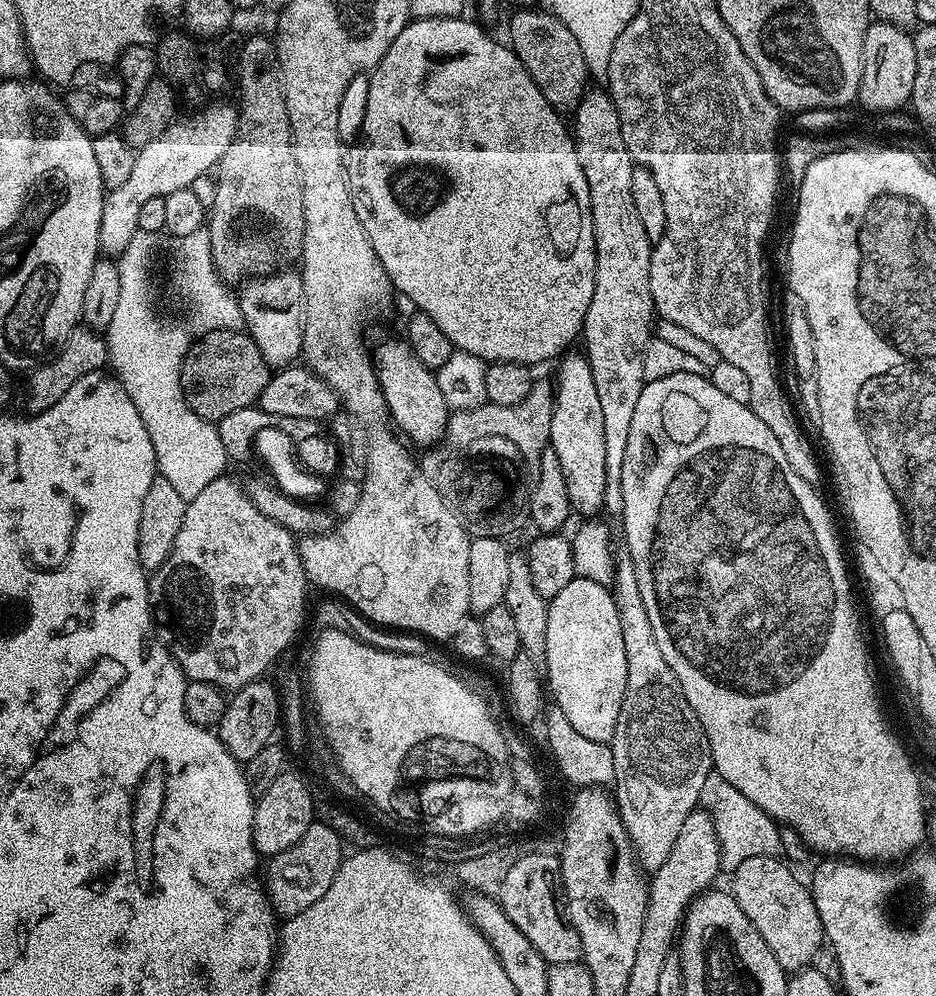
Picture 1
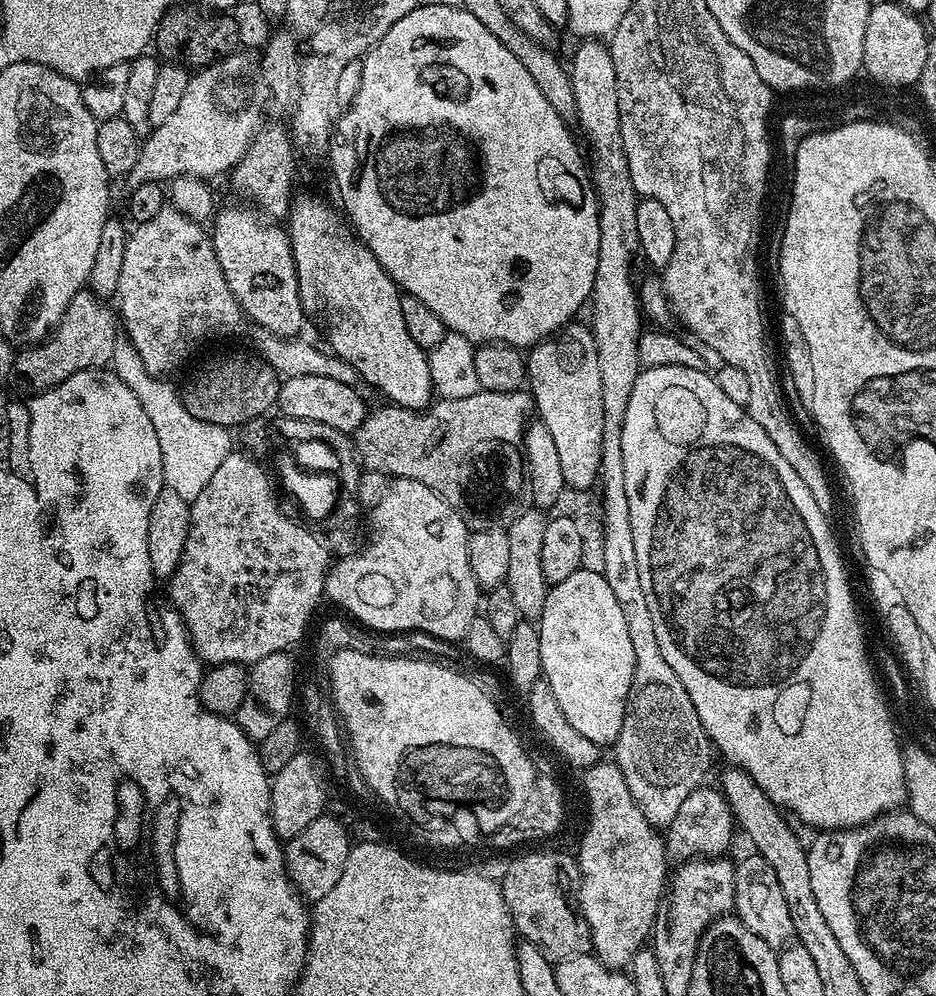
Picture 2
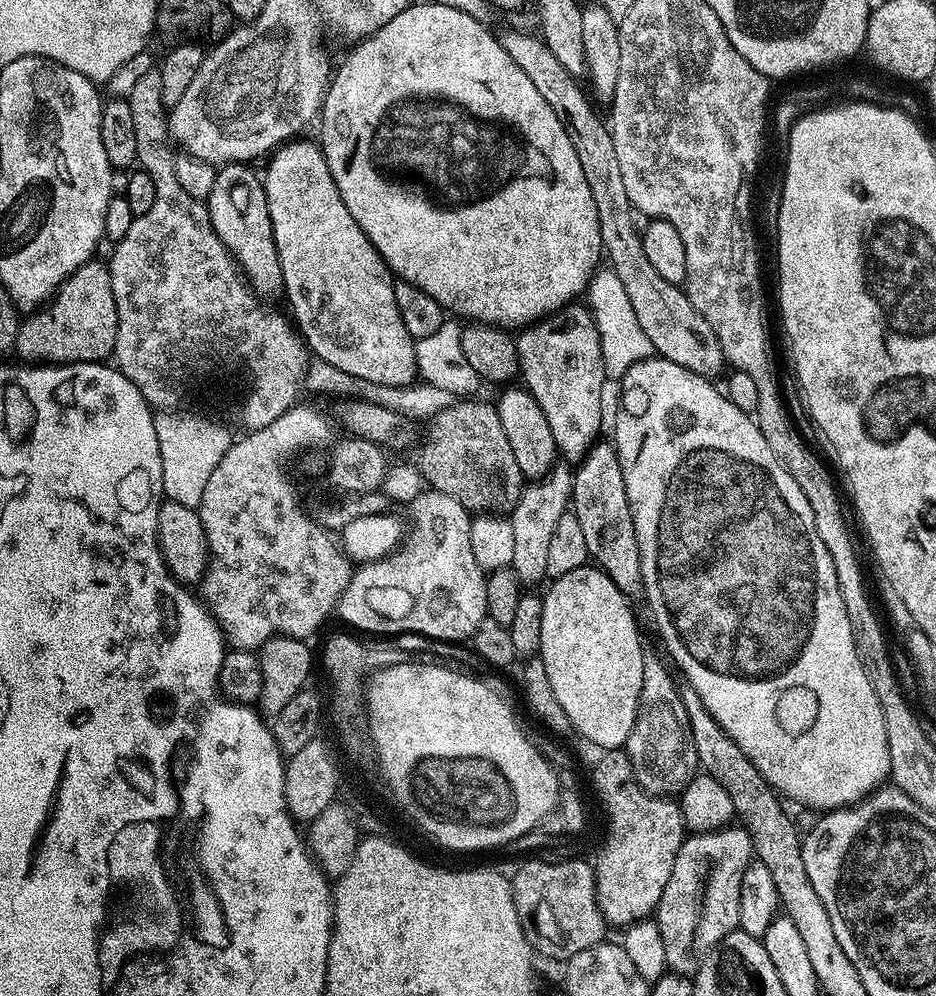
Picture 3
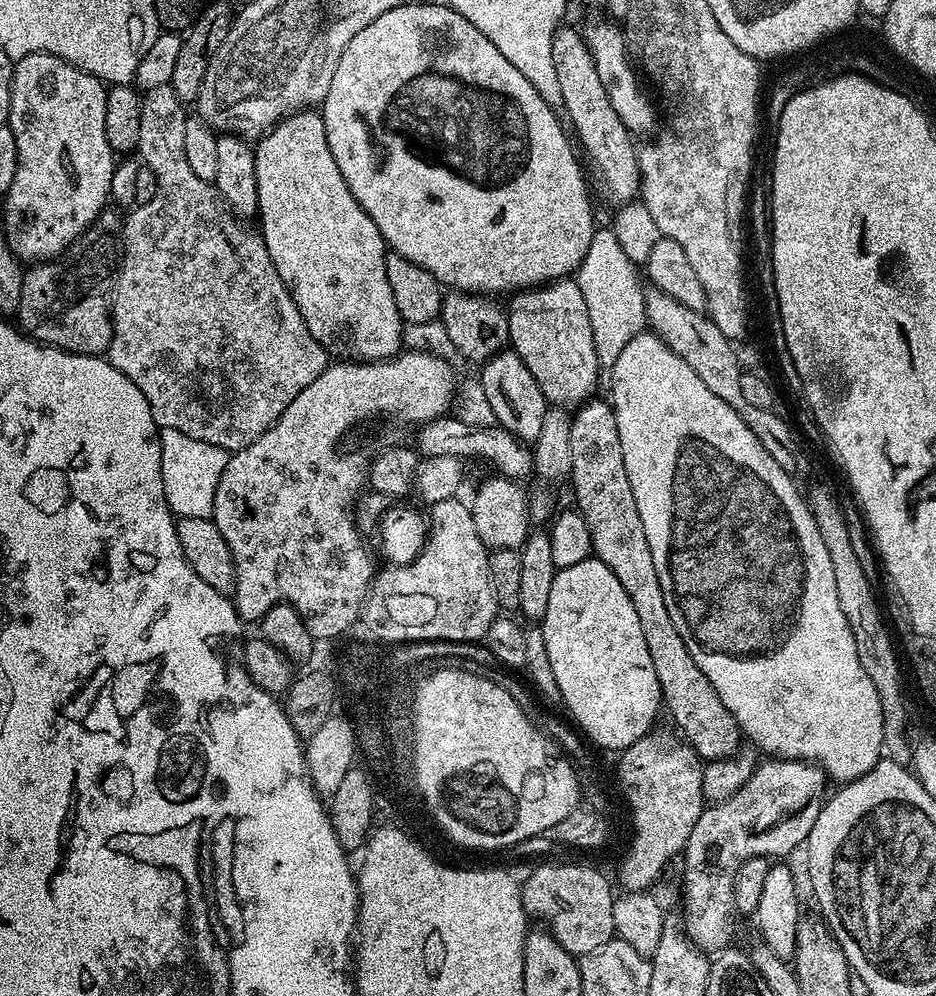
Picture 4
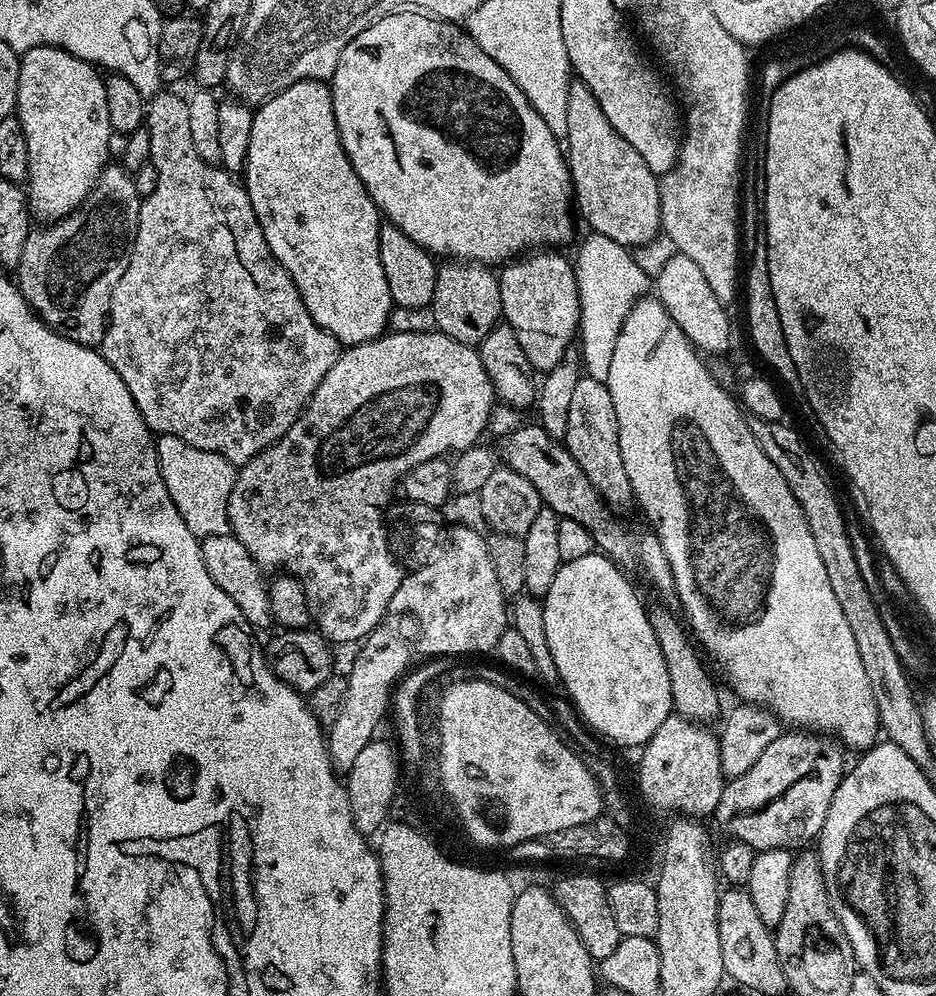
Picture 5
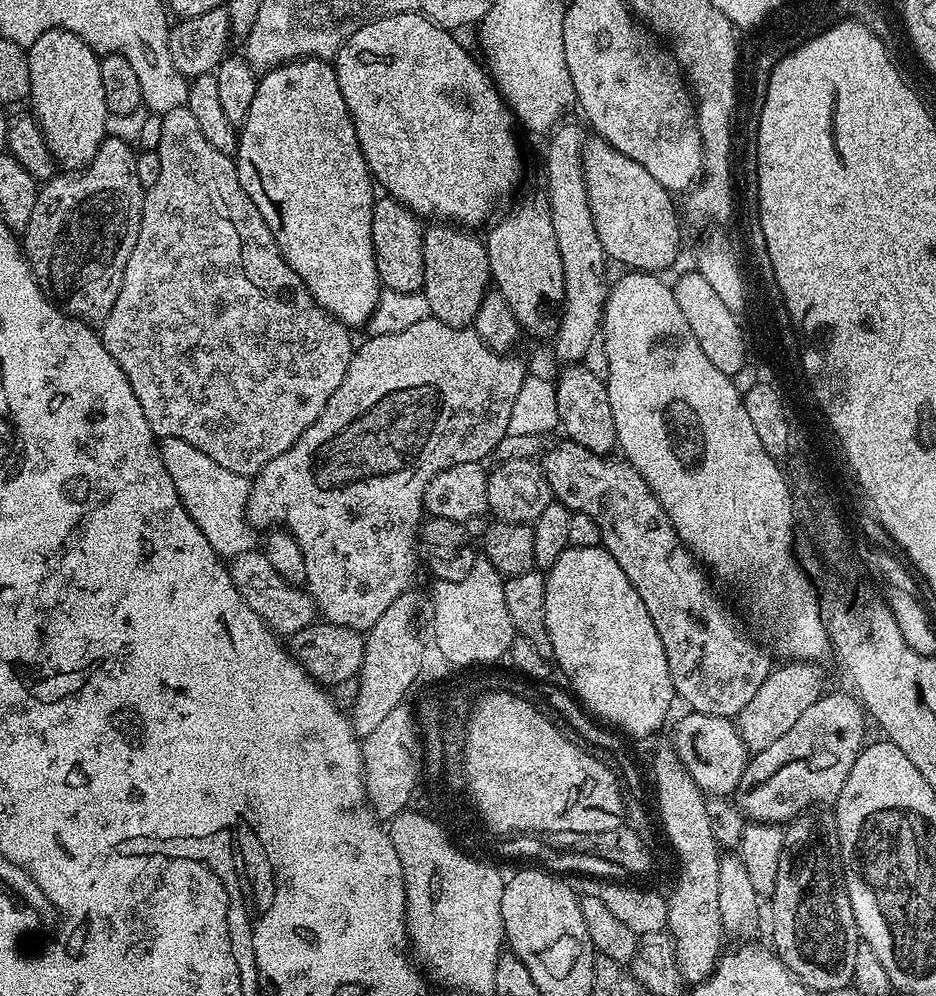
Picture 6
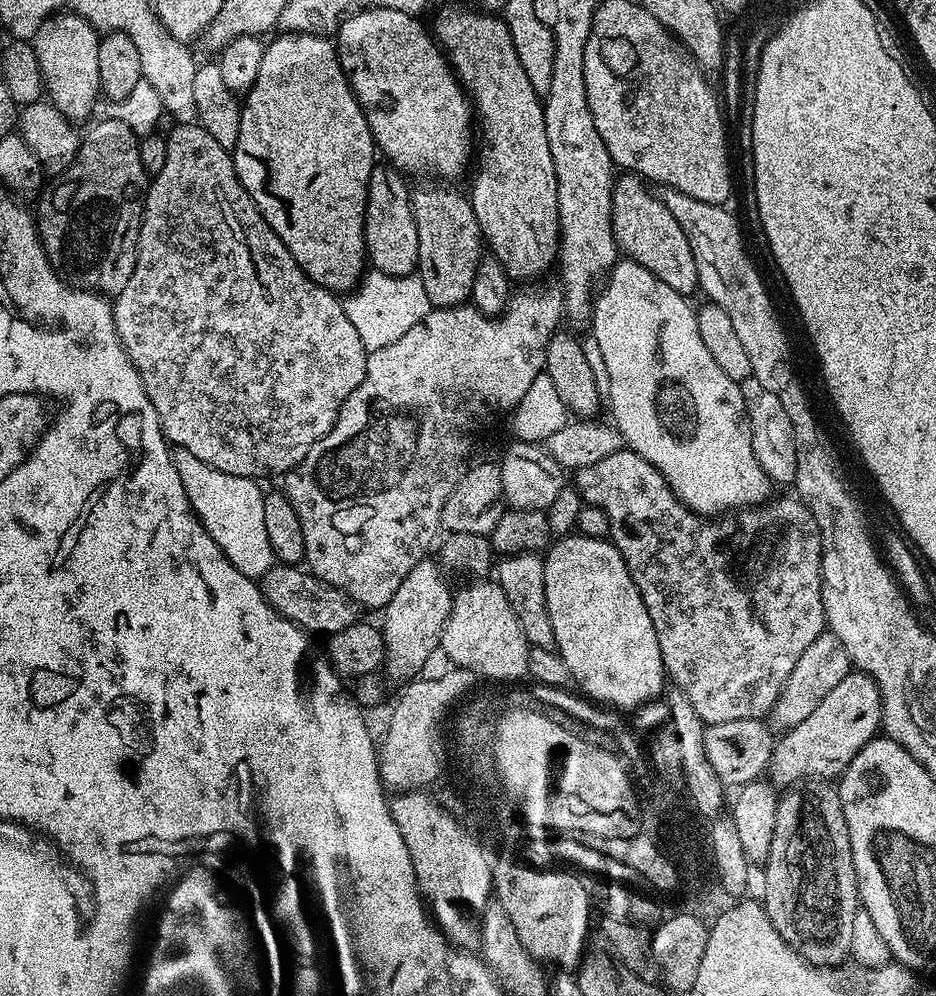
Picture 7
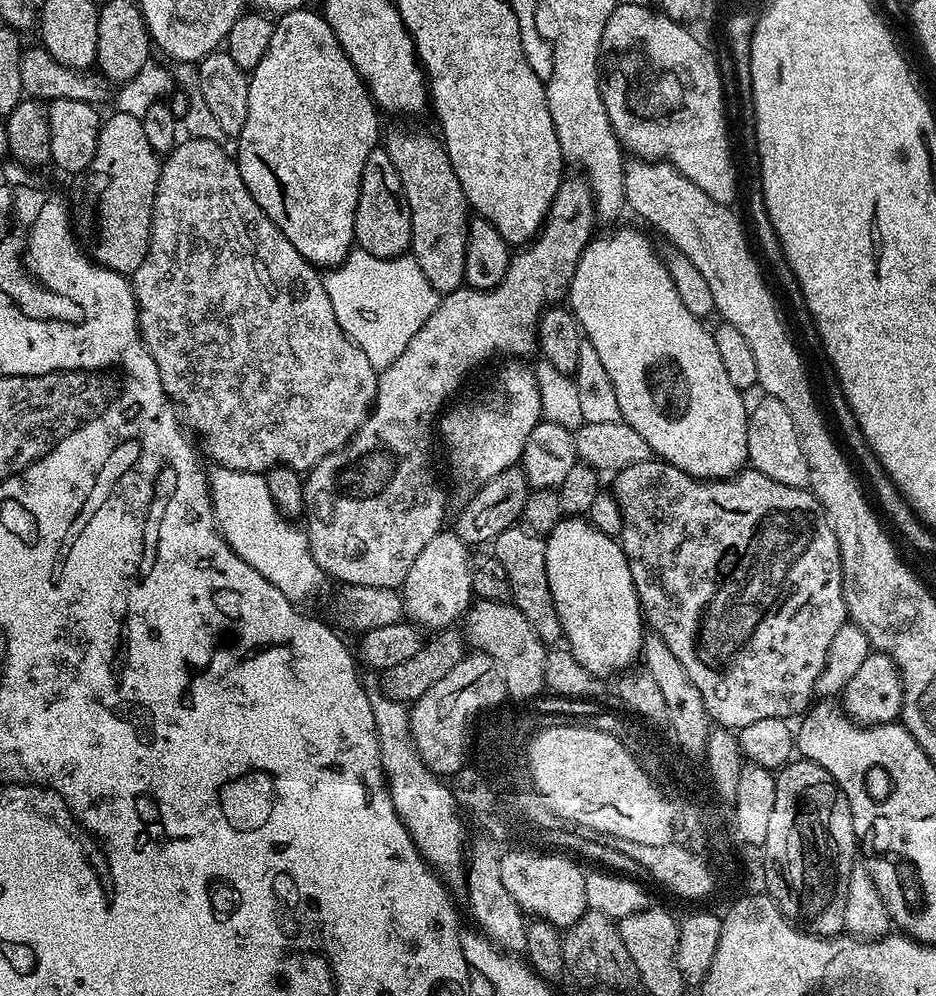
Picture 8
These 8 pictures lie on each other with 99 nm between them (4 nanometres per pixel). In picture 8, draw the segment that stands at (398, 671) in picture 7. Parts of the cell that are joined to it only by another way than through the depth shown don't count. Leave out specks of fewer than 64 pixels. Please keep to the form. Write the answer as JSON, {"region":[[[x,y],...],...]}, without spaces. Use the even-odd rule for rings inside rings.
{"region":[[[441,530],[418,553],[406,582],[402,585],[404,610],[407,619],[417,626],[429,624],[432,630],[451,628],[474,603],[470,548],[452,530]]]}

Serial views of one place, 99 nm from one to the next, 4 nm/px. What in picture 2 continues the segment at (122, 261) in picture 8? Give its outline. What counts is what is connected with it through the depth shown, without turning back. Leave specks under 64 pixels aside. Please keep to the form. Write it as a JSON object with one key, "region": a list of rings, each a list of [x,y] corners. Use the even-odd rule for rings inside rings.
{"region":[[[82,290],[70,298],[66,314],[43,342],[24,346],[15,353],[14,368],[24,380],[33,384],[33,389],[47,390],[66,382],[79,372],[104,370],[112,363],[118,343],[118,316],[107,308],[108,304],[94,292]]]}

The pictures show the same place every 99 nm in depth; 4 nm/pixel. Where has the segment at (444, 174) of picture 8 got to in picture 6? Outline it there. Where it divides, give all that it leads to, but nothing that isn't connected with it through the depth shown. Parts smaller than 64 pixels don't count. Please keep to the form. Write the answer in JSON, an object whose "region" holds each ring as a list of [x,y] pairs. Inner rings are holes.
{"region":[[[432,222],[424,230],[424,286],[422,291],[428,303],[429,313],[435,319],[446,322],[446,326],[451,328],[467,328],[475,325],[484,293],[489,291],[492,284],[488,245],[481,237],[479,240],[476,234],[475,231],[463,226],[453,226],[448,222]]]}

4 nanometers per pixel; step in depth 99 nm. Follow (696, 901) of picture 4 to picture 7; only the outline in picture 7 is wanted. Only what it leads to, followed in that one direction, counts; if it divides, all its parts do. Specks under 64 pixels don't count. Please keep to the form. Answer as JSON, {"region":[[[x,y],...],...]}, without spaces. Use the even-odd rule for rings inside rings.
{"region":[[[859,670],[849,671],[848,676],[842,678],[842,682],[838,682],[838,686],[834,686],[834,690],[830,690],[830,694],[826,694],[826,698],[822,698],[822,703],[814,709],[814,714],[810,714],[810,718],[805,718],[802,722],[798,722],[798,726],[787,729],[781,735],[784,737],[781,740],[779,737],[775,741],[772,757],[768,763],[767,779],[776,786],[779,786],[778,784],[795,786],[809,780],[835,781],[843,776],[850,766],[850,762],[858,754],[858,750],[862,750],[862,746],[870,743],[881,731],[881,718],[882,698],[880,688],[874,682],[874,678],[870,678]]]}

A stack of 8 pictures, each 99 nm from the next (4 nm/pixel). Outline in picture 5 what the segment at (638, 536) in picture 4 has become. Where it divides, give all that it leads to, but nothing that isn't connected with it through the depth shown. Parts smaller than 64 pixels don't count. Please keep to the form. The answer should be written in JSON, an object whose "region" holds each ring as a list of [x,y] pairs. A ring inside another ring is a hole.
{"region":[[[581,375],[574,386],[574,395],[570,398],[568,425],[563,445],[582,466],[582,474],[590,478],[598,494],[613,510],[621,510],[633,503],[630,478],[626,478],[626,466],[622,466],[622,450],[618,442],[618,414],[614,414],[614,398],[610,398],[610,390],[603,380],[595,380],[588,375]],[[653,607],[648,617],[650,626],[654,630],[654,638],[658,638],[658,646],[662,646],[662,658],[666,658],[666,671],[670,674],[670,694],[675,715],[695,720],[697,724],[711,725],[713,723],[711,720],[716,715],[717,717],[721,715],[720,692],[696,654],[697,647],[690,639],[685,625],[679,619],[676,621],[664,608]]]}

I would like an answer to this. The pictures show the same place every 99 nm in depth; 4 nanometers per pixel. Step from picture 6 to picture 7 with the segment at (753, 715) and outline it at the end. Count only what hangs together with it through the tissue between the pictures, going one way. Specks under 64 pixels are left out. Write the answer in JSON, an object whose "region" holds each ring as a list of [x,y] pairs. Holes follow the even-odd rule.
{"region":[[[825,630],[806,648],[802,658],[798,658],[798,666],[794,666],[786,686],[780,692],[778,702],[774,702],[772,707],[771,727],[787,730],[798,726],[798,722],[805,718],[810,718],[810,714],[814,714],[814,709],[822,703],[822,698],[826,698],[826,694],[830,694],[830,690],[834,690],[834,686],[838,686],[838,682],[848,676],[851,668],[852,660],[846,654],[846,646],[842,646],[842,642],[832,632]]]}

